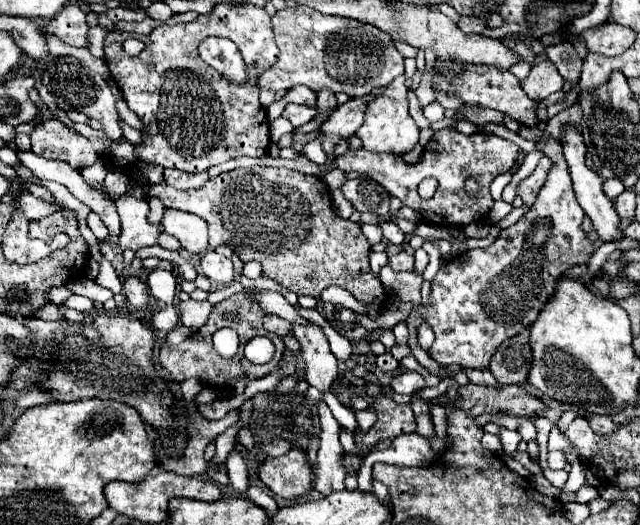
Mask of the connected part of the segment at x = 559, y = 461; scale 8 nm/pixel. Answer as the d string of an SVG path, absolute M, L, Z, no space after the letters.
M550 451L548 454L548 465L553 470L561 470L566 464L563 451Z

